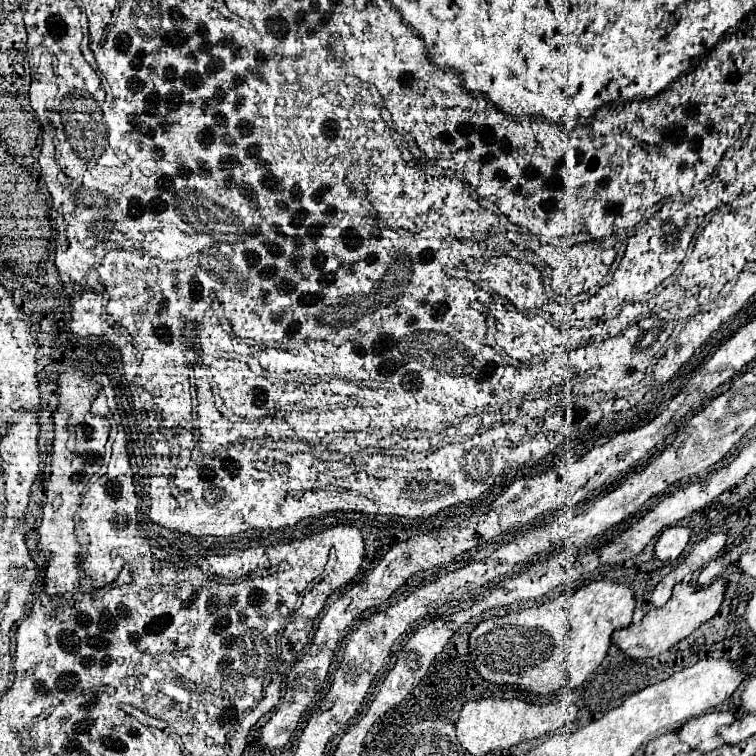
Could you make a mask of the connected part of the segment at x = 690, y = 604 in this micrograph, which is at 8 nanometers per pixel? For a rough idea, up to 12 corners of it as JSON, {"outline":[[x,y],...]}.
{"outline":[[676,584],[662,608],[612,634],[630,658],[654,658],[716,616],[726,584]]}

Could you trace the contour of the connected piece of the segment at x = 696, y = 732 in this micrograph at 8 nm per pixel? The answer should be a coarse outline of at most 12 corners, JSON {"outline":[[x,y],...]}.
{"outline":[[708,712],[682,726],[680,740],[700,752],[724,744],[718,728],[736,716]]}

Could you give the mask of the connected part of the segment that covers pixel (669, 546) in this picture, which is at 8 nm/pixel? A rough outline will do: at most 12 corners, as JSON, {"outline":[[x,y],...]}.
{"outline":[[664,528],[656,558],[676,560],[690,540],[688,528]]}

